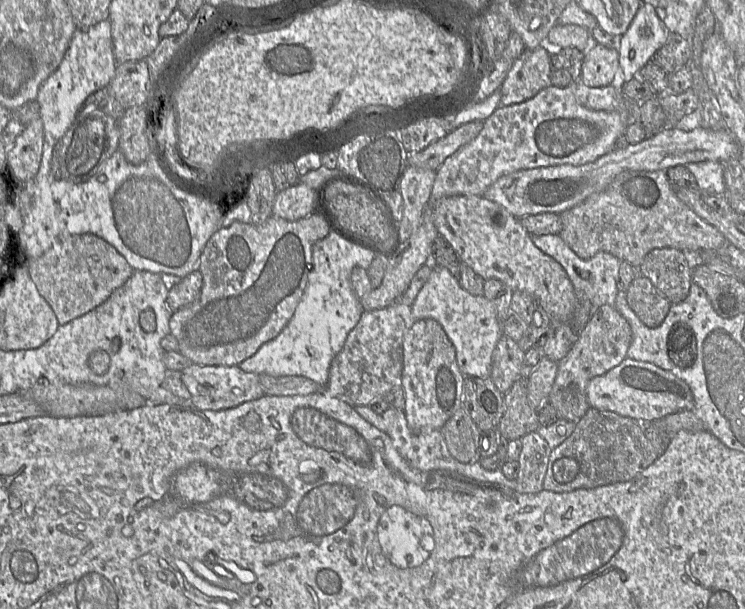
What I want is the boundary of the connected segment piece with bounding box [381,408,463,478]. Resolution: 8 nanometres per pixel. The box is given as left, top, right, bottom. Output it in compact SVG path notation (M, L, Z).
M388 408L381 416L387 425L386 433L390 437L392 444L410 466L420 471L441 470L463 478L462 475L456 471L455 458L453 458L448 451L440 430L415 434L408 427L404 411L394 408Z

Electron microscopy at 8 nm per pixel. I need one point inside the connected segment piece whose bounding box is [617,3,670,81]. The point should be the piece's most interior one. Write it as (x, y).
(646, 34)

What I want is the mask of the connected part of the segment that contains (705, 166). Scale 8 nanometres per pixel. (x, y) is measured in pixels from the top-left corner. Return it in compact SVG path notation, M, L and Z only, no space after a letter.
M703 161L685 165L693 174L702 195L723 196L726 189L724 182L724 164L716 161Z

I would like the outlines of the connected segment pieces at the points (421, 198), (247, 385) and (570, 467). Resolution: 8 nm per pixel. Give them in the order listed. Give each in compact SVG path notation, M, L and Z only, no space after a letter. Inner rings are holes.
M408 165L402 175L399 191L404 202L403 217L399 221L401 242L418 227L425 205L430 198L436 172Z
M190 364L181 371L181 379L190 393L189 401L200 410L225 410L265 395L259 375L244 372L238 366Z
M589 408L573 433L551 451L543 489L571 492L634 479L660 455L644 434L644 424L612 411Z

